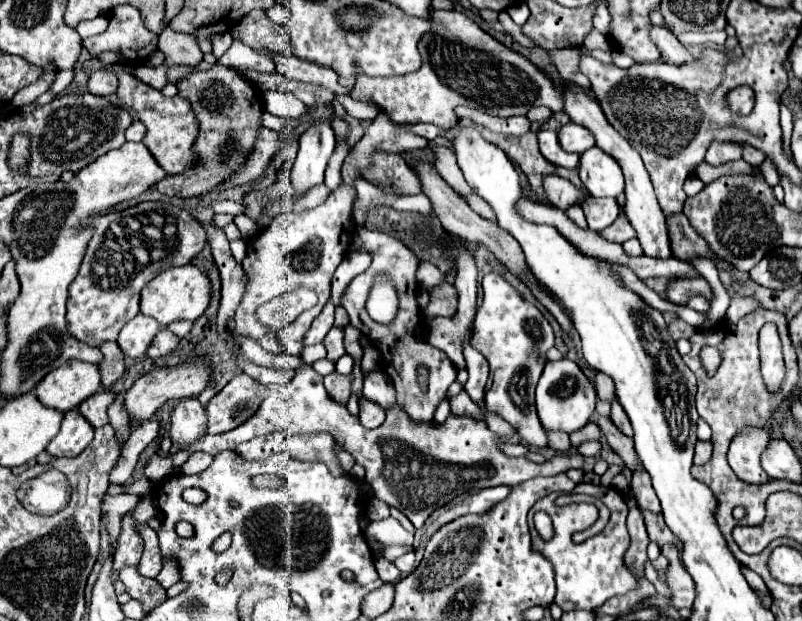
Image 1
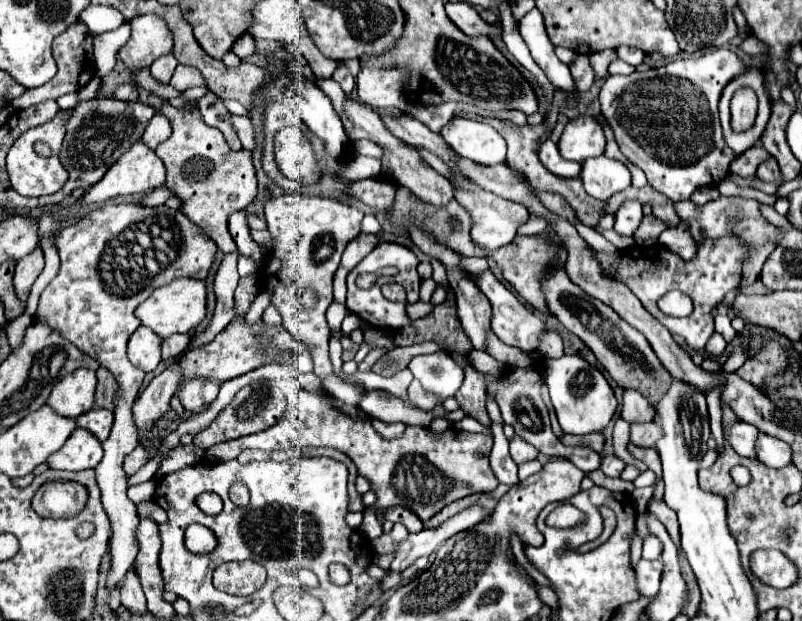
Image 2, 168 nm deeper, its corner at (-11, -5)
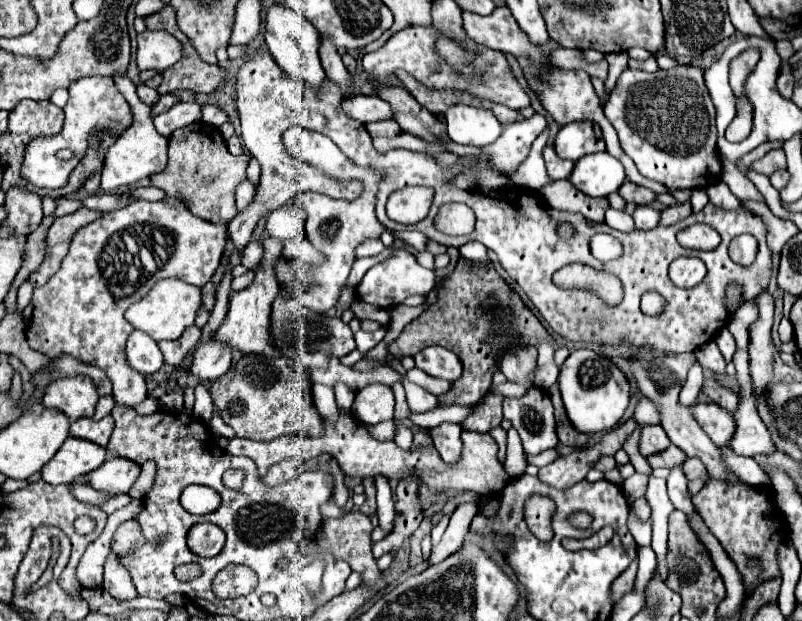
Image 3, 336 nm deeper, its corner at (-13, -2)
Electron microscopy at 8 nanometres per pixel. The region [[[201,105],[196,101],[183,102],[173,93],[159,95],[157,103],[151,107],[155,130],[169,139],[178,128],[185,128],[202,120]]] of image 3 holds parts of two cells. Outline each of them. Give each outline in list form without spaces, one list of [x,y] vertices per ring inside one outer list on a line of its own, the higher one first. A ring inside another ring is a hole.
[[[173,93],[159,95],[158,101],[151,107],[152,116],[157,116],[157,114],[165,113],[170,110],[174,104],[181,102],[177,96],[174,96]]]
[[[181,101],[174,104],[169,111],[152,117],[155,130],[157,130],[161,136],[165,136],[169,139],[171,134],[173,134],[175,130],[178,130],[178,128],[185,128],[185,126],[202,120],[201,105],[200,102],[196,101]]]

